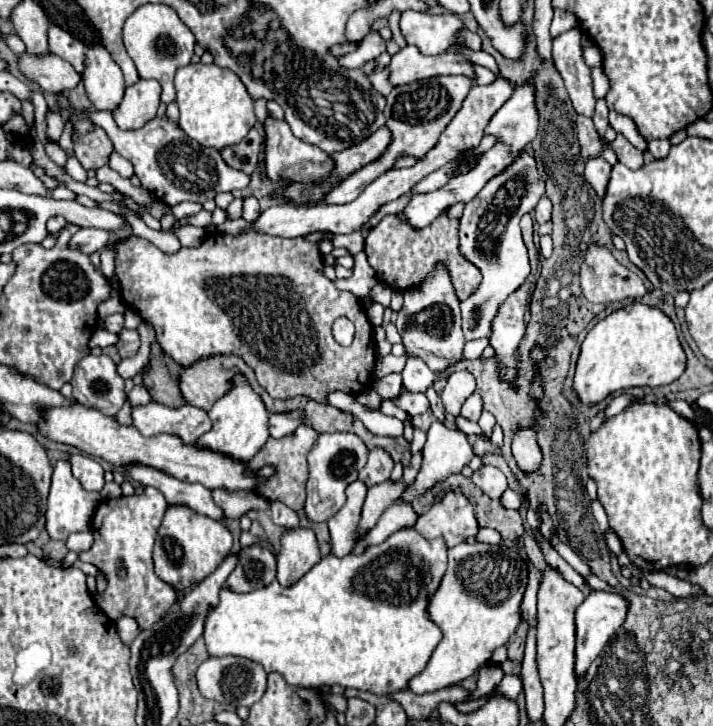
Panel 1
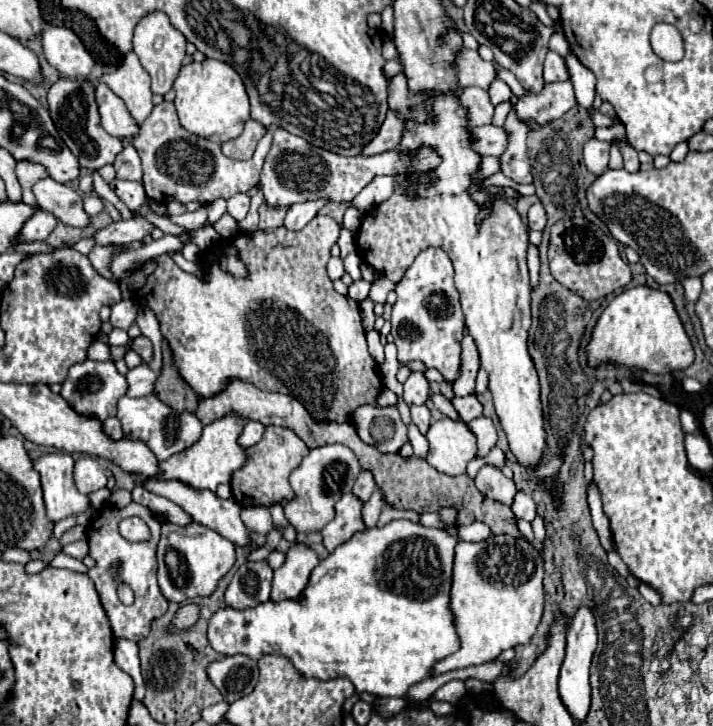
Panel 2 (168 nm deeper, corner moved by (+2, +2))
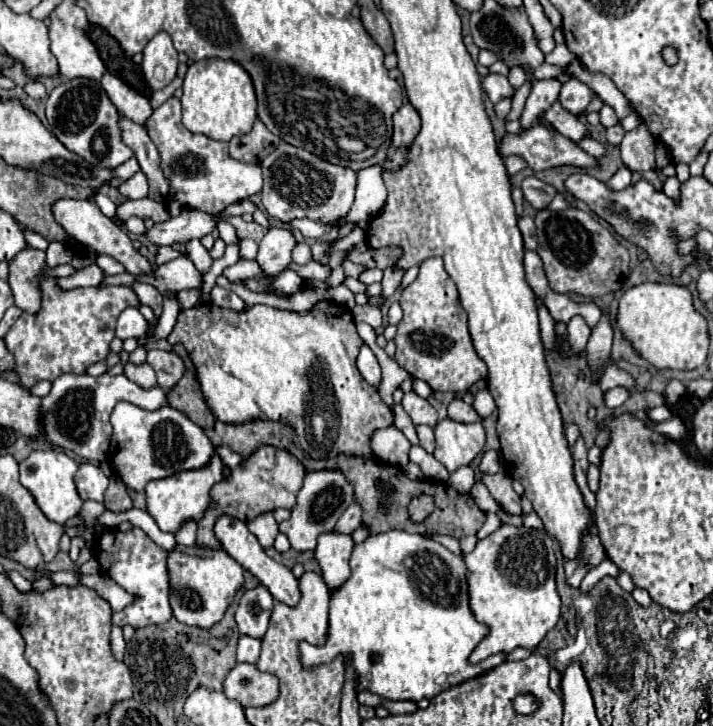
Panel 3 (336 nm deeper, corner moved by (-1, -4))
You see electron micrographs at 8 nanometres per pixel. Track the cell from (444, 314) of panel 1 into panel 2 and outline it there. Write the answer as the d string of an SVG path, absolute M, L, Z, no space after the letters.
M436 247L424 249L396 285L398 301L392 307L392 337L396 337L398 361L422 361L442 373L446 383L454 383L460 373L460 353L464 339L464 315L454 287L450 257Z

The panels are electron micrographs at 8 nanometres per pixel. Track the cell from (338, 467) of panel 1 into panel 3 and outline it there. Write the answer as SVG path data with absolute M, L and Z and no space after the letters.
M335 469L309 471L297 495L297 505L291 511L291 517L279 523L279 531L289 537L289 543L293 549L313 551L317 547L317 537L323 531L331 531L335 527L337 519L353 503L353 499L355 499L353 483L347 483L347 475L343 475L343 471L335 471Z

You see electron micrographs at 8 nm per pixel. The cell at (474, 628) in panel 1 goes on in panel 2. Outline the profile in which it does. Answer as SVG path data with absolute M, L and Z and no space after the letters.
M492 535L480 543L458 541L456 557L454 557L454 575L452 575L452 593L450 593L452 603L450 605L452 605L452 613L456 619L456 631L460 635L462 647L460 651L438 661L434 667L434 673L440 675L452 669L462 669L462 667L494 661L504 649L530 643L542 619L542 611L544 611L542 579L544 579L544 557L524 537Z

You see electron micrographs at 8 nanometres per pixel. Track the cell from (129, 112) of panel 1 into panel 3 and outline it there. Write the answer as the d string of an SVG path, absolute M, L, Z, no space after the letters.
M105 73L101 79L101 85L107 91L111 103L119 109L119 113L123 113L133 123L145 123L151 117L153 107L151 107L149 99L145 95L137 93L135 89L131 89L129 85L125 85L115 75Z

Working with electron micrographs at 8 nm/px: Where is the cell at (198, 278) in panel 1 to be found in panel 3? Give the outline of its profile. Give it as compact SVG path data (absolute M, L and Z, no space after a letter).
M317 301L311 309L307 311L281 311L269 305L253 305L253 307L245 307L243 311L231 311L231 309L223 309L217 307L215 303L201 303L199 307L193 309L181 309L179 311L179 319L171 331L171 335L167 337L167 341L171 345L181 343L187 353L191 355L191 361L195 363L195 375L199 379L203 397L207 399L209 409L213 411L213 415L223 421L223 423L245 423L245 421L253 421L253 419L281 419L289 425L293 425L293 429L299 435L299 443L301 447L313 457L313 459L321 459L321 457L335 457L337 453L349 453L349 455L365 455L365 457L373 457L371 447L369 447L369 437L377 427L389 427L393 423L393 413L389 409L389 405L385 405L377 393L375 387L371 387L363 375L357 369L357 355L359 349L363 345L355 323L353 323L353 315L349 313L349 309L333 305L331 301Z

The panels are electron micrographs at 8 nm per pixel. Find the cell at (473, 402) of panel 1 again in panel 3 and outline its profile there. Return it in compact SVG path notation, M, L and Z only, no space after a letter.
M453 399L449 403L449 419L459 421L459 423L477 423L477 421L481 421L481 417L473 409L473 405L463 403L461 399Z

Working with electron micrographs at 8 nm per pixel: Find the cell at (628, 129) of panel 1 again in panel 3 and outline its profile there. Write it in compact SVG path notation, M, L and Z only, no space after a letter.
M603 105L599 115L601 115L601 125L605 125L605 127L613 127L615 123L619 123L619 117L617 117L615 109L609 107L609 105Z

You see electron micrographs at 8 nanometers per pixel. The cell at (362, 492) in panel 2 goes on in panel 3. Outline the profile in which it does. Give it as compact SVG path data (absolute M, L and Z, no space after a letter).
M351 503L347 507L347 511L341 515L341 519L335 525L335 531L339 533L353 533L359 525L361 525L361 517L363 517L363 509L359 507L359 503Z

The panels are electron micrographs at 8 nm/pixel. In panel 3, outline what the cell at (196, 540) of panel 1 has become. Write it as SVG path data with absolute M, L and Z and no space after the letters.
M177 545L173 551L169 551L167 569L171 585L171 609L175 619L203 629L209 629L221 621L237 589L243 585L243 567L235 563L235 559L231 559L223 549Z

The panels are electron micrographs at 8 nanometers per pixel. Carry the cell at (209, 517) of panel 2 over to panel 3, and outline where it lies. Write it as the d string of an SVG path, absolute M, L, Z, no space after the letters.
M221 515L221 517L217 517L217 521L215 521L215 537L217 537L217 541L221 543L221 547L223 547L243 569L251 571L251 573L261 581L261 585L265 585L265 587L271 591L271 595L273 595L275 601L283 601L283 603L287 603L287 605L297 605L297 601L299 601L297 579L293 577L293 573L291 573L285 565L273 561L273 559L265 553L265 549L263 549L263 547L259 545L259 541L257 541L257 537L247 529L247 525L245 525L243 521L239 521L239 519L231 517L231 515Z

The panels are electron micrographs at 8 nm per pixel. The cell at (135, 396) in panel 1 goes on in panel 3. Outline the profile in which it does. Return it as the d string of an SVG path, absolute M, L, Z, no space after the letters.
M127 363L127 365L125 365L125 375L127 375L127 379L139 383L139 387L147 387L147 389L157 387L155 371L153 371L153 367L149 367L147 363L143 363L143 365Z

